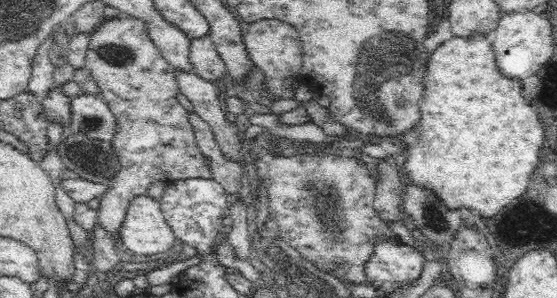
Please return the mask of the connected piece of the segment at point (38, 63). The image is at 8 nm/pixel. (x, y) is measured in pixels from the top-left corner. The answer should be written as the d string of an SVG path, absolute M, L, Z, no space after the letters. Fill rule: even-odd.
M47 38L40 46L37 47L36 54L31 62L31 73L26 91L33 96L40 98L45 96L54 88L52 72L55 66L48 60L46 56L50 47L50 38Z

